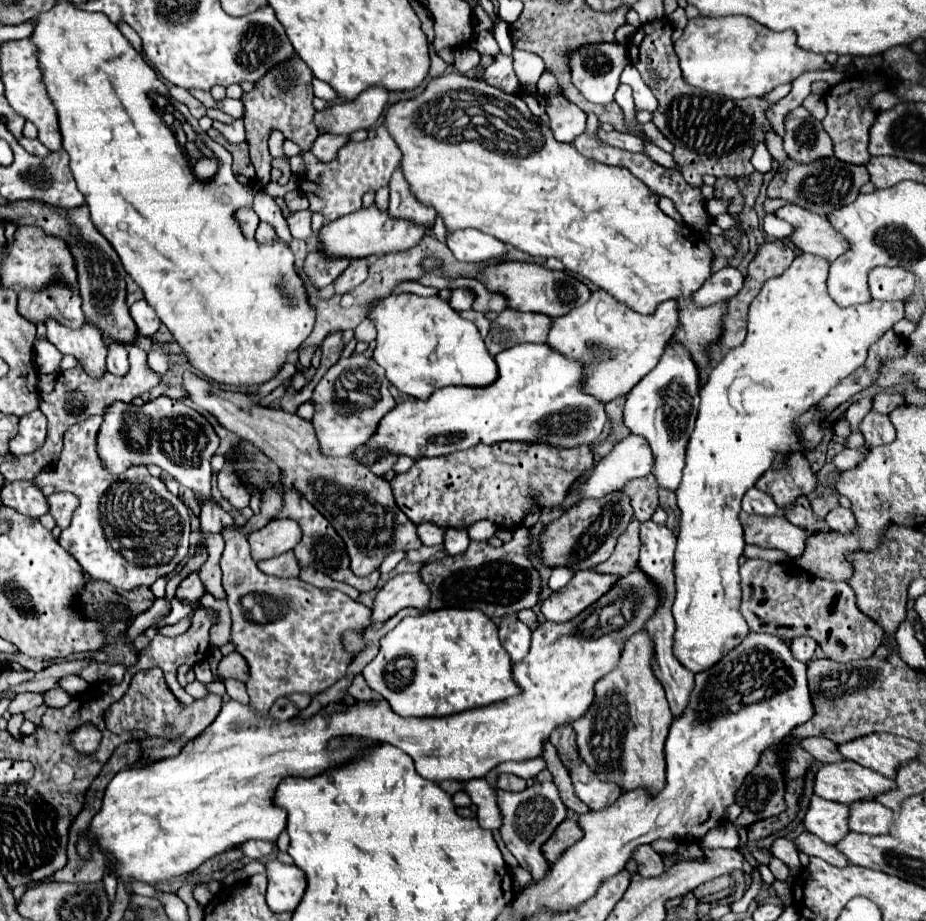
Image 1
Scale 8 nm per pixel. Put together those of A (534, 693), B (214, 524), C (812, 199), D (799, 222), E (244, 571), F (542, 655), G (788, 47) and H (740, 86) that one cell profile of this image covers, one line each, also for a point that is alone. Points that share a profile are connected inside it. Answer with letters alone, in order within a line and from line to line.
A F
B
C
D
E
G H

